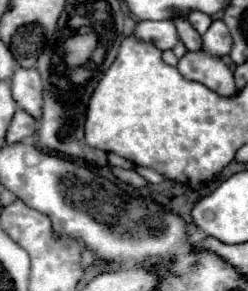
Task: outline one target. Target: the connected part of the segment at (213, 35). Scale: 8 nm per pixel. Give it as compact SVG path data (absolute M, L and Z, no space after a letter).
M214 20L212 26L208 28L208 32L202 36L204 42L204 52L212 54L216 58L222 58L230 52L232 48L232 36L228 26L222 20Z

